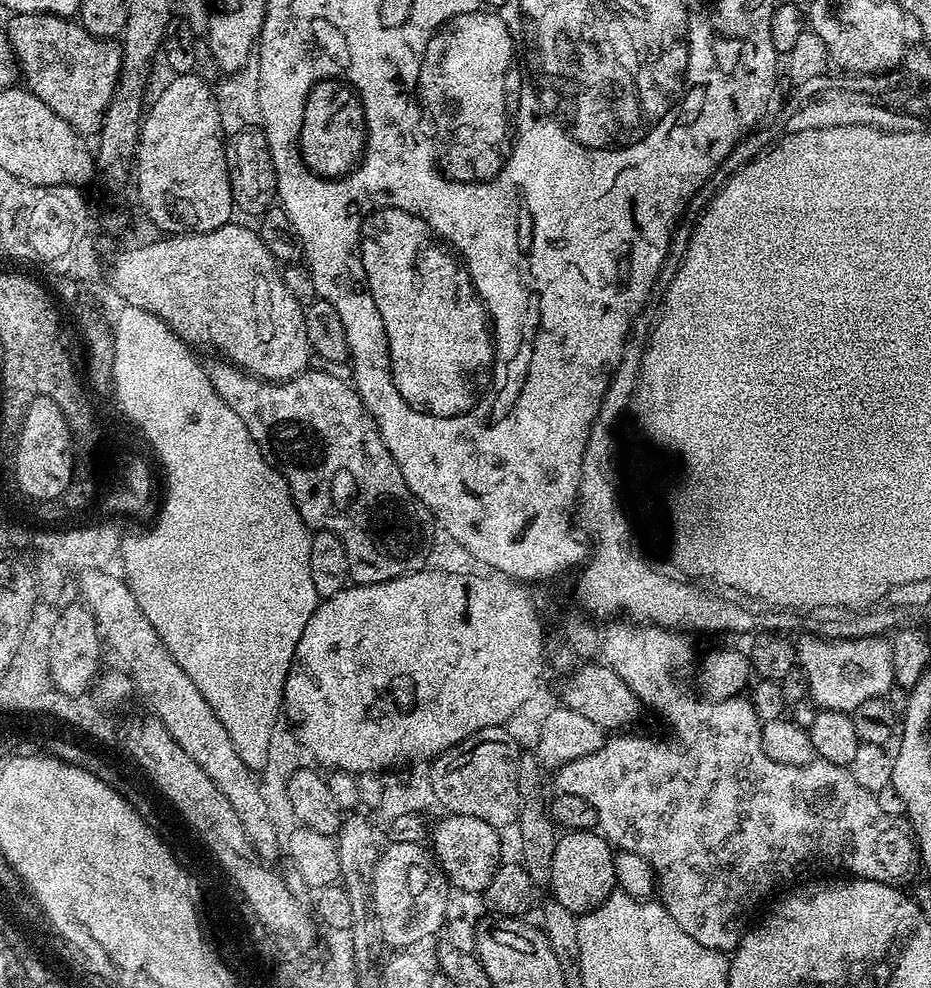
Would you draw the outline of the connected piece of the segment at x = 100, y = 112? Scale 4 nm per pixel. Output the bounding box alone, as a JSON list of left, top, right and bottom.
[6,12,124,138]

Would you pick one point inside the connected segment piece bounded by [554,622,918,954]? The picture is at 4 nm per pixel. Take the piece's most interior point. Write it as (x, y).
(723, 824)

